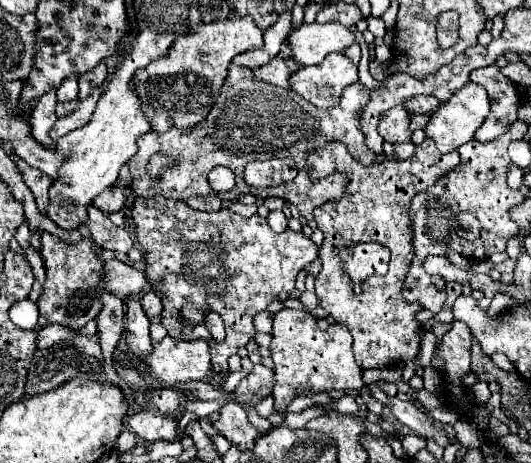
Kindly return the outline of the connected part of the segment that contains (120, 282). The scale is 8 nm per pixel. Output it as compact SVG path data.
M116 258L108 260L104 264L104 288L110 294L116 294L118 298L128 298L128 296L138 296L146 290L148 278L146 272L136 270L130 264L124 264Z

